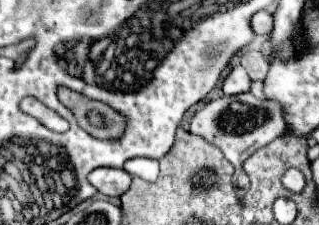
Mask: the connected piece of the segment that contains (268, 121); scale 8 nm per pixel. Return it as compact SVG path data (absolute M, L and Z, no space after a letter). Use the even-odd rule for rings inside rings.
M239 93L239 95L229 95L229 97L223 95L215 101L209 101L203 109L199 109L193 115L189 131L195 135L201 135L203 139L219 147L223 155L235 165L232 182L236 188L237 198L242 202L250 185L250 180L242 169L245 159L253 155L257 149L285 135L287 121L283 117L283 107L277 101L261 101L249 93Z

